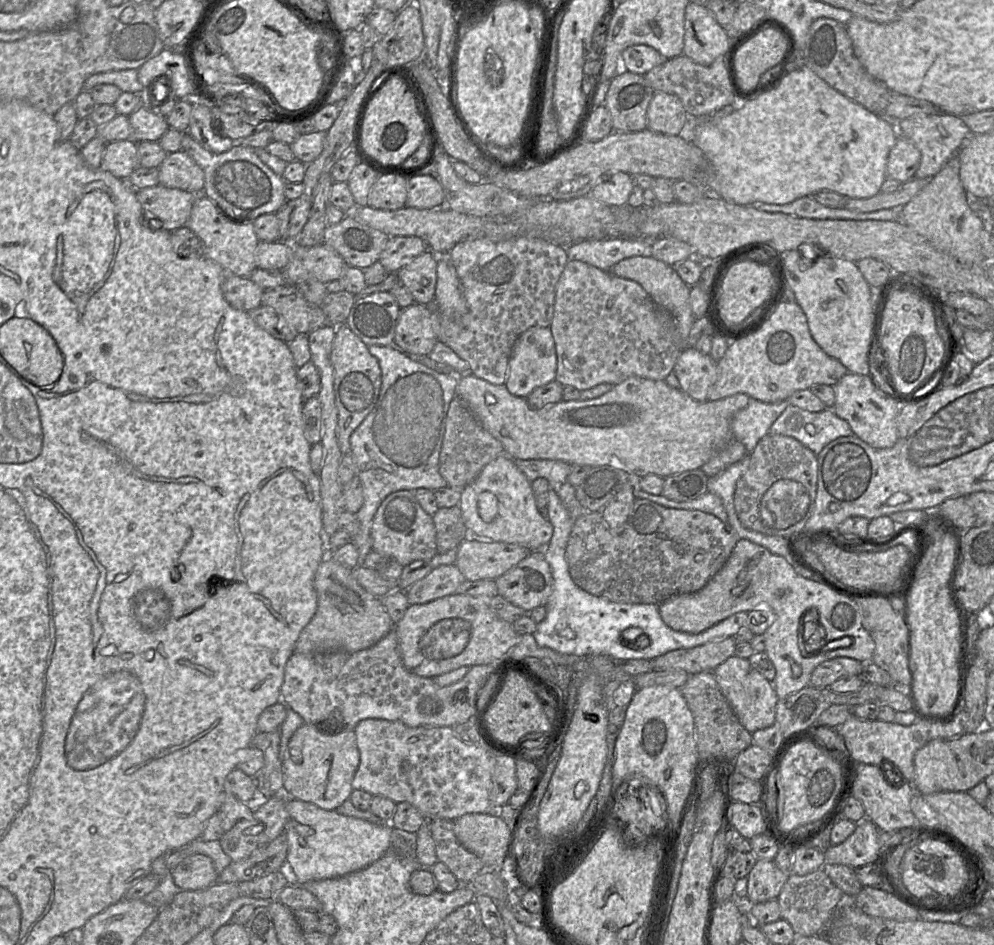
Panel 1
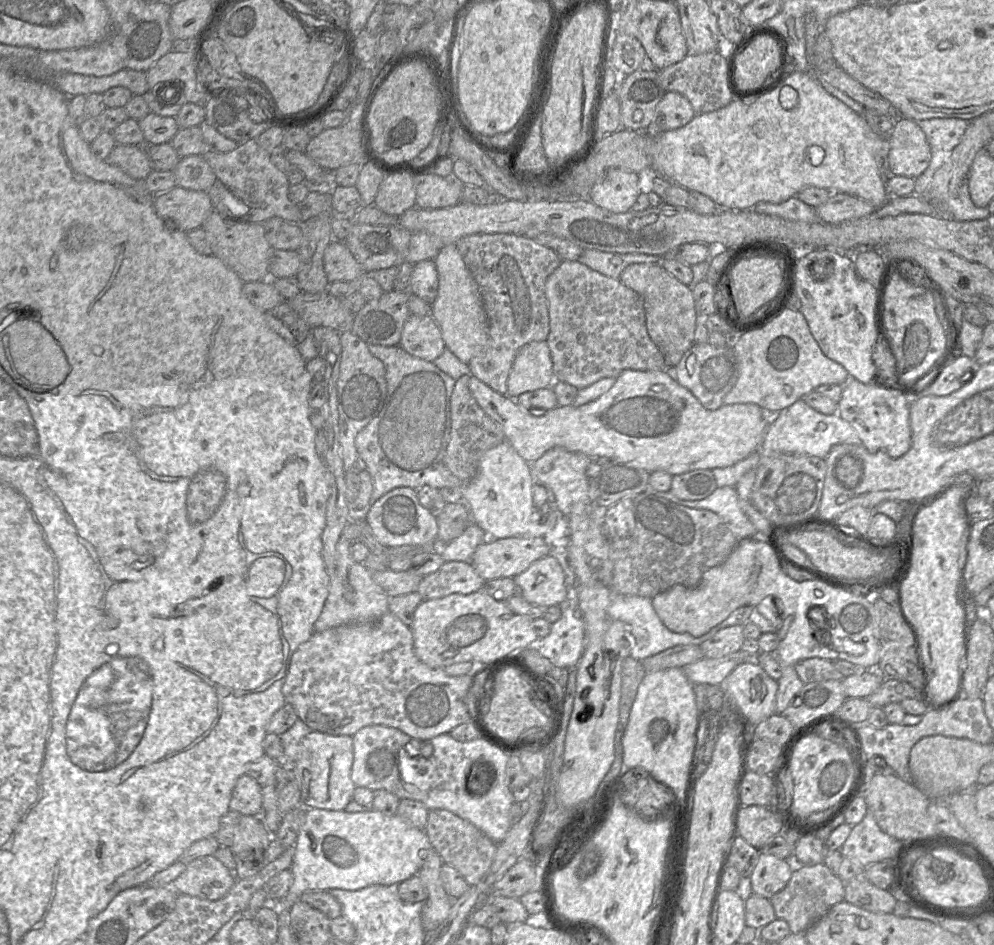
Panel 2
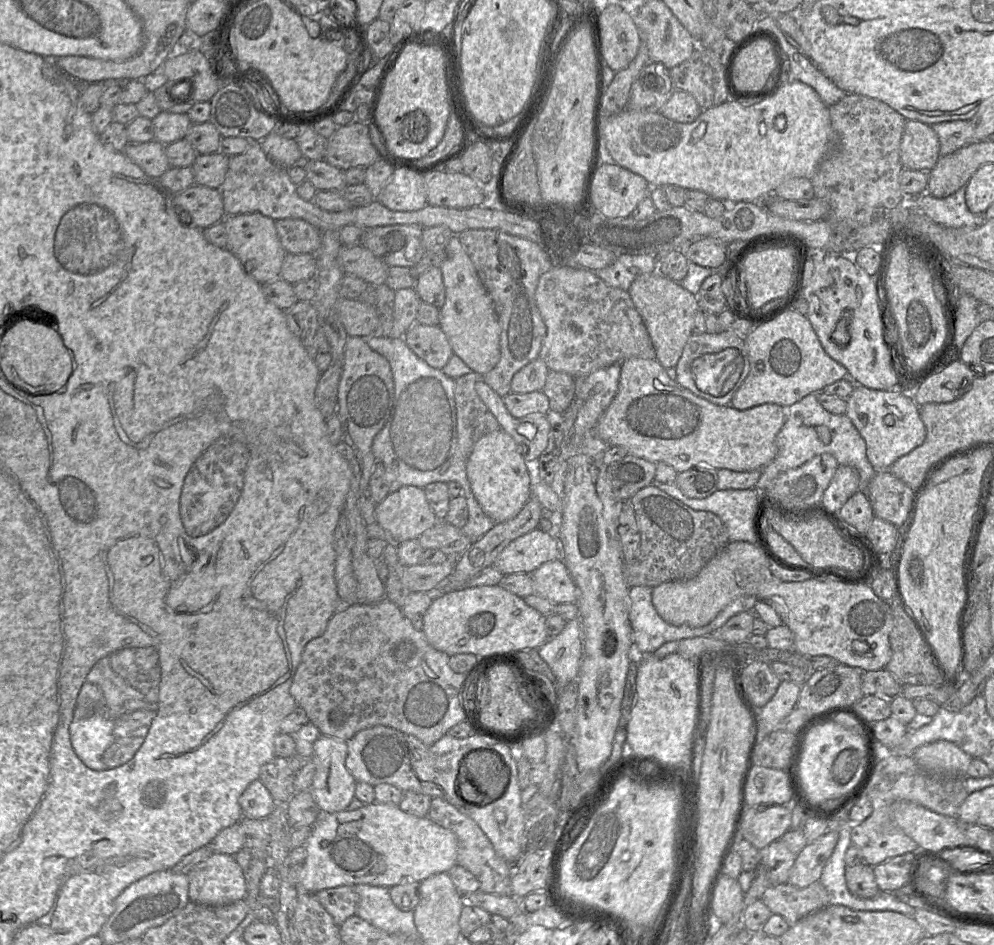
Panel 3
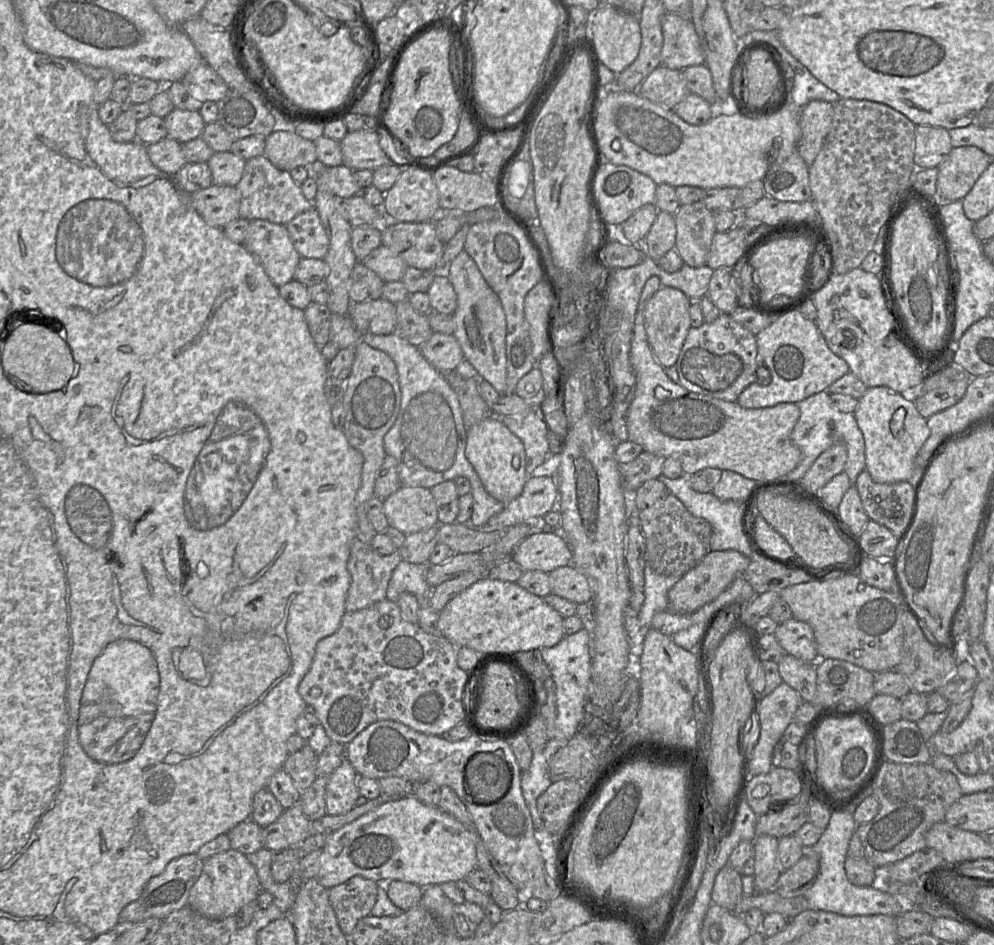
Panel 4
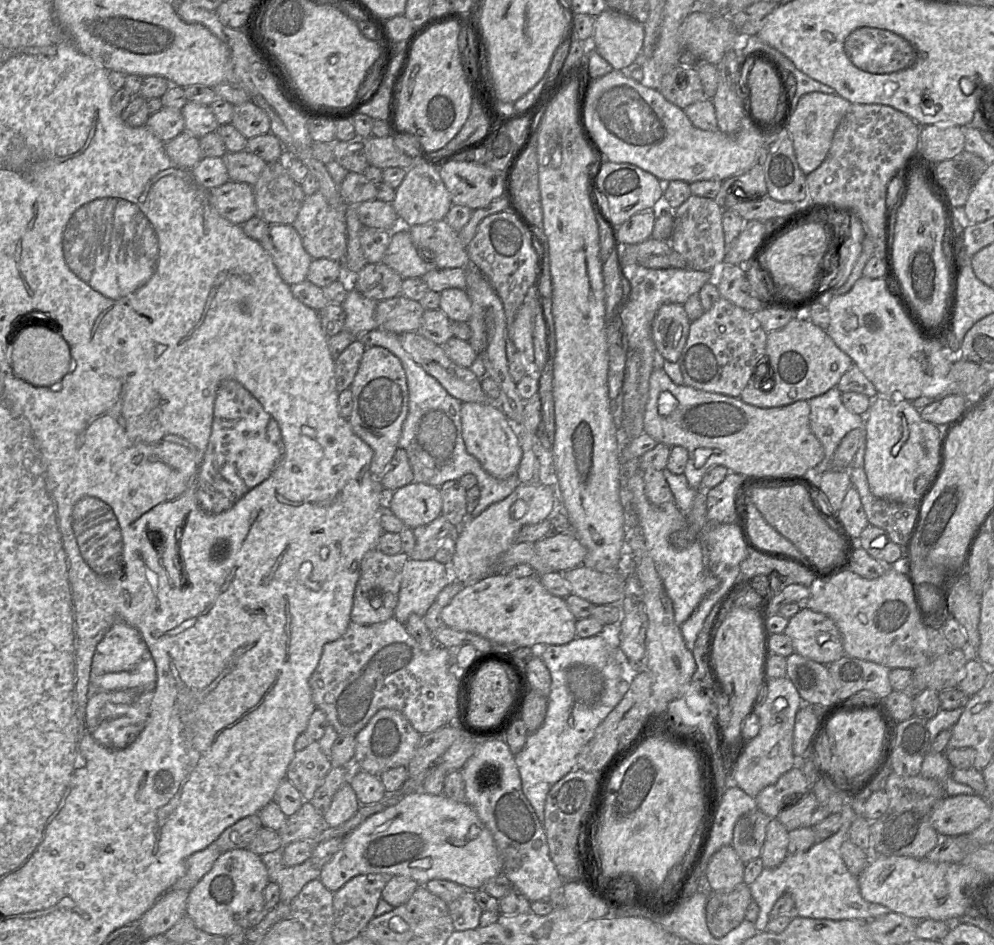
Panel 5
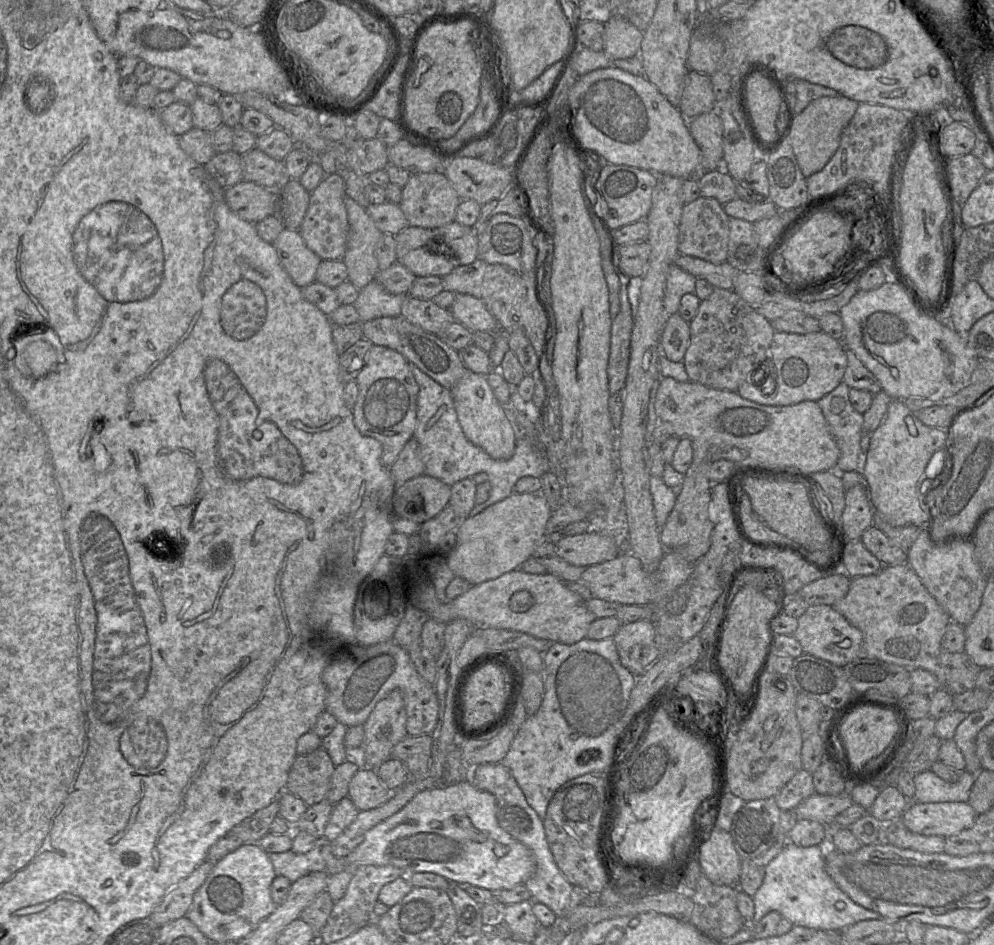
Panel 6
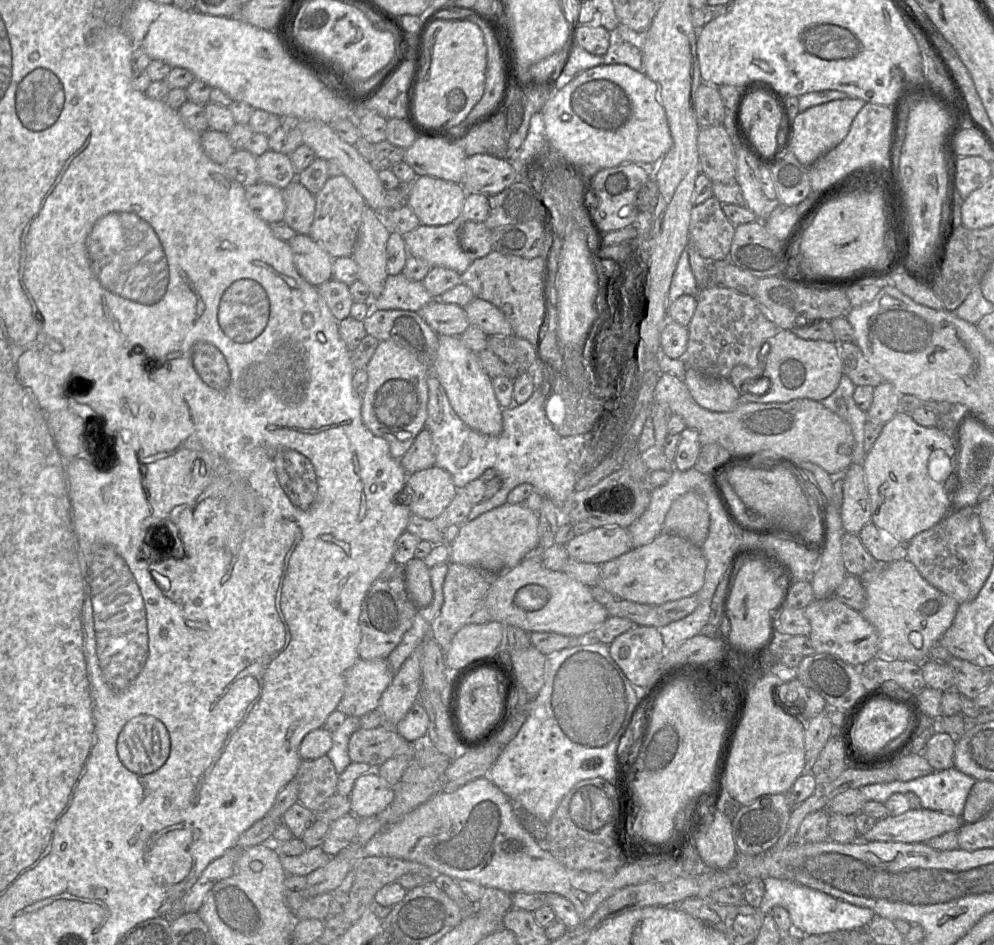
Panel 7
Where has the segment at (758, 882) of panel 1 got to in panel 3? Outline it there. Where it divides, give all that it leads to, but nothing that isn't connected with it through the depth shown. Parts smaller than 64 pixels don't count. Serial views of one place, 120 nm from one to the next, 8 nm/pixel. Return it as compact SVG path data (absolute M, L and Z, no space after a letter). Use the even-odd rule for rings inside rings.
M780 839L759 851L760 866L767 868L770 885L787 883L797 854L792 853Z

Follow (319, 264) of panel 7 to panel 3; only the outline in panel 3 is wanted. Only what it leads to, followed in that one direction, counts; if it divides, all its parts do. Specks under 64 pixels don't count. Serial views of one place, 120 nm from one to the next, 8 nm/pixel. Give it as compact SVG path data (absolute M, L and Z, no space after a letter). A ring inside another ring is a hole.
M259 212L226 215L222 220L227 232L226 248L242 263L246 272L258 283L273 282L280 278L286 250L283 248L275 227L275 220Z

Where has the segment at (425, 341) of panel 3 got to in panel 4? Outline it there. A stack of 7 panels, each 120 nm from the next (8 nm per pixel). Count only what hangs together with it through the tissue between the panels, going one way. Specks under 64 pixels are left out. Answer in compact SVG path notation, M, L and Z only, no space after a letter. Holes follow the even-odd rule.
M434 332L419 349L428 363L439 372L454 371L464 354L453 334Z

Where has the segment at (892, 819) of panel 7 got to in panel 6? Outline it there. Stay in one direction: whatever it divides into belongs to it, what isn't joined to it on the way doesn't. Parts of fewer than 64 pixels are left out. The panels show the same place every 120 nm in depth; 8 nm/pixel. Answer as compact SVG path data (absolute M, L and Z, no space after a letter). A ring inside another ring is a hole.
M910 801L902 820L913 833L947 838L972 827L977 817L978 814L968 802Z

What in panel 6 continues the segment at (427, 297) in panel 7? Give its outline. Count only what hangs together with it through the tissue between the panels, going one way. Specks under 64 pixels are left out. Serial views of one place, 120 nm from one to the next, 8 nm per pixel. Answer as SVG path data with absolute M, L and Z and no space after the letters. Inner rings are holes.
M377 280L371 281L359 290L358 298L353 303L359 315L359 323L400 315L407 296L409 294L391 294Z

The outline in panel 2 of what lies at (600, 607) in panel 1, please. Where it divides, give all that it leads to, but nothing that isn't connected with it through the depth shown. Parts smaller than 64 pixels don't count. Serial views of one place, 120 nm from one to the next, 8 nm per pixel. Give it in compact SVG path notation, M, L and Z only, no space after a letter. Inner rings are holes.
M612 593L612 601L607 608L607 614L611 619L620 621L624 624L626 631L631 637L633 637L629 656L636 660L642 661L647 657L656 655L677 645L700 645L707 639L711 638L719 630L728 626L744 626L749 621L753 608L753 606L749 605L737 608L724 621L699 637L693 637L692 635L686 633L675 633L670 631L657 616L652 606L651 599L649 598L632 595L613 595ZM573 594L561 607L561 617L551 624L550 633L527 648L535 649L553 665L575 668L584 649L584 621L574 604Z

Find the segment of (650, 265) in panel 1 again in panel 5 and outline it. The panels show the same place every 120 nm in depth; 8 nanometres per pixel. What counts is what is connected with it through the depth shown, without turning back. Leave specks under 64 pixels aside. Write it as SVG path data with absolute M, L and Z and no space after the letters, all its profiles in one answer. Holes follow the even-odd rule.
M668 303L660 306L651 324L651 334L660 356L676 363L686 344L691 321L683 305Z

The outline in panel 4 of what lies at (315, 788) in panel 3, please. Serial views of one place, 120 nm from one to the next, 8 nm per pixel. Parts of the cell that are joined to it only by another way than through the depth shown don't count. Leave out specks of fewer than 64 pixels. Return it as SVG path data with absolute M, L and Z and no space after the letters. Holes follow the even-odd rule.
M347 759L328 777L325 795L327 815L344 815L356 806L360 798L358 778Z

